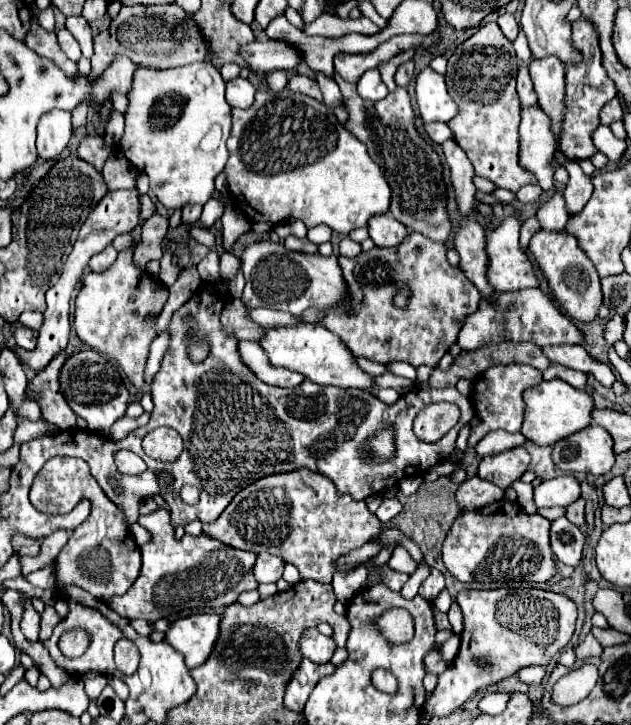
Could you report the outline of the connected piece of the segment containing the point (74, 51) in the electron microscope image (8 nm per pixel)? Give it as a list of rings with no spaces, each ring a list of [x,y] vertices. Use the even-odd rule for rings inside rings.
[[[66,28],[56,30],[56,34],[58,34],[58,44],[60,44],[60,48],[64,50],[64,54],[68,54],[70,60],[78,62],[78,60],[82,58],[82,52],[80,52],[80,46],[78,46],[78,42],[74,40],[74,36],[72,36]]]

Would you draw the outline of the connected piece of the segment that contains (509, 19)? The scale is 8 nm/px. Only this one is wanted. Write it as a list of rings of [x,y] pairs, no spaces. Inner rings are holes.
[[[502,14],[502,16],[498,18],[498,26],[502,28],[504,36],[506,36],[510,42],[514,42],[514,40],[516,40],[520,26],[518,26],[518,22],[514,20],[514,16],[512,16],[512,14]]]

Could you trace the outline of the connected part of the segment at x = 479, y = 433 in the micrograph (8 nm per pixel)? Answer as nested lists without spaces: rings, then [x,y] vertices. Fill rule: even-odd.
[[[506,364],[506,366],[492,366],[484,370],[472,384],[470,402],[474,406],[474,414],[480,420],[476,428],[470,430],[468,446],[474,448],[488,432],[492,430],[506,430],[506,432],[520,432],[524,420],[524,398],[522,392],[538,384],[538,370],[528,364]]]

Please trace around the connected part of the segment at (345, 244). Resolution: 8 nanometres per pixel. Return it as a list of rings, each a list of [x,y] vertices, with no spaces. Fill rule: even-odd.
[[[348,236],[340,242],[340,254],[342,254],[342,256],[346,256],[346,258],[356,258],[360,252],[362,252],[360,244],[354,242],[354,240],[350,240]]]

